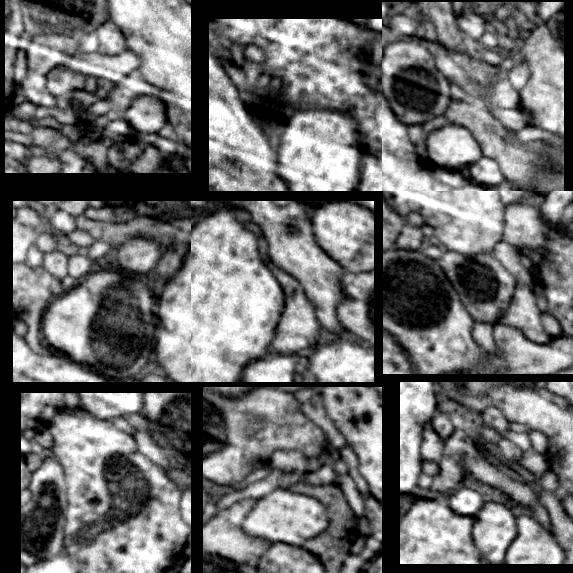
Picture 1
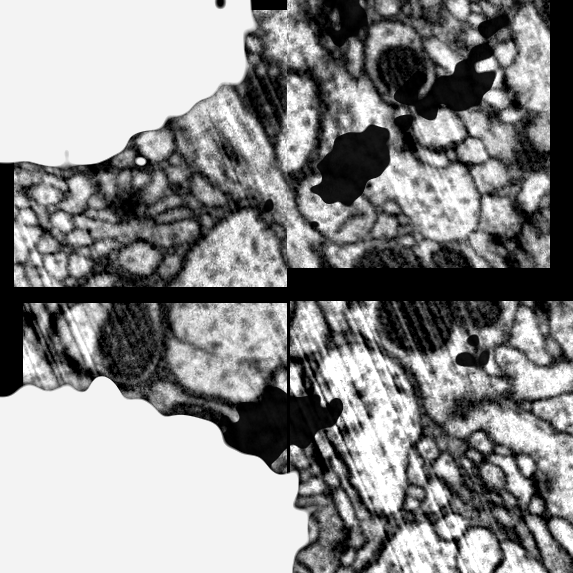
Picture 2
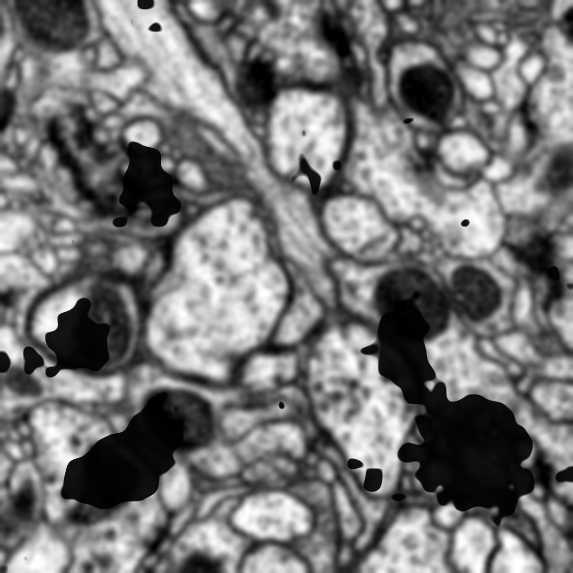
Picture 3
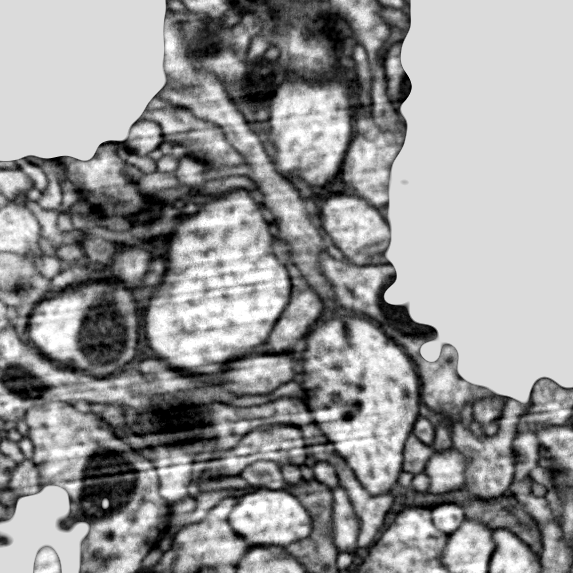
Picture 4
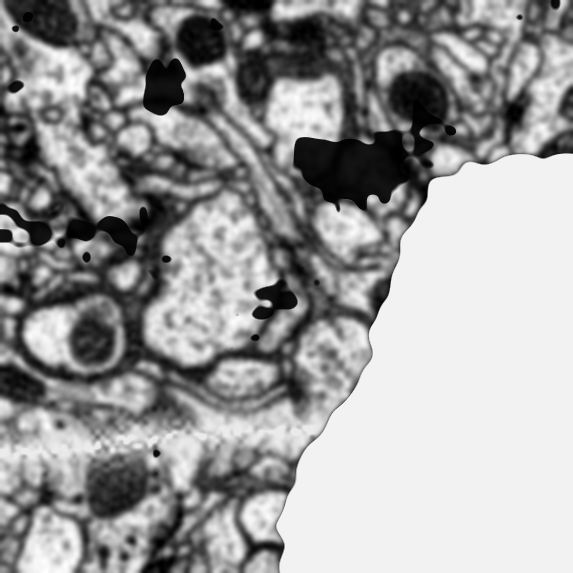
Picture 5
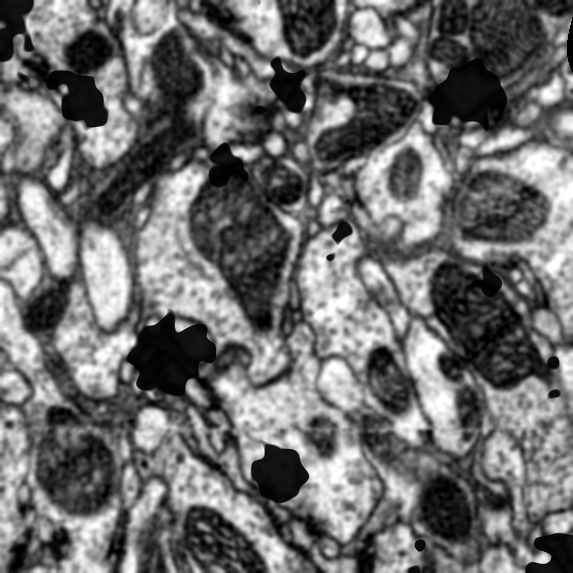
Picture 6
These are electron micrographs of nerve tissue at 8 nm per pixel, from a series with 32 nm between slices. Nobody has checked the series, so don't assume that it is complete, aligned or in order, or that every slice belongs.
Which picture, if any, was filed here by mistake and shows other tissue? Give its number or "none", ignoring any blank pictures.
6

